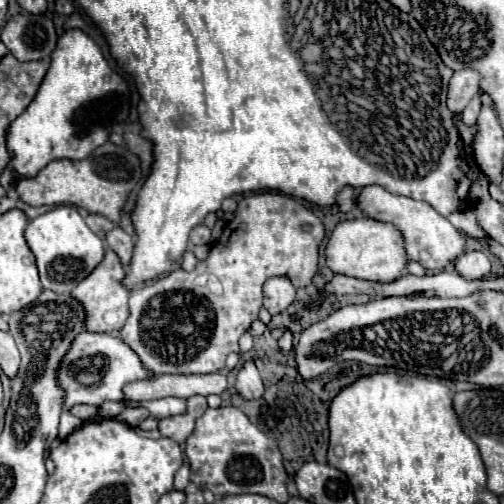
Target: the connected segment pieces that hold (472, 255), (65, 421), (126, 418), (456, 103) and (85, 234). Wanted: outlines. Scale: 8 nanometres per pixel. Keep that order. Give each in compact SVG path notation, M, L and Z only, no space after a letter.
M466 251L456 261L456 273L464 279L482 279L490 269L492 261L484 251Z
M64 411L62 419L60 419L60 437L58 439L66 439L66 435L70 435L74 429L78 429L82 425L80 419L76 419L74 415L70 415L68 411Z
M134 407L134 409L124 409L120 415L116 415L116 421L128 423L128 425L140 425L144 419L148 418L150 413L144 407Z
M462 69L452 75L448 83L448 99L446 99L446 105L450 107L452 113L460 113L470 103L470 99L480 89L478 81L480 81L480 75L474 69Z
M66 205L54 207L52 211L32 219L26 227L24 237L36 257L42 287L64 295L70 293L86 275L90 275L106 253L104 241L88 229L78 209Z

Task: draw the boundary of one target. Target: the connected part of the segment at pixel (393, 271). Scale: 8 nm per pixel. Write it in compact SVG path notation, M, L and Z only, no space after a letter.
M360 217L360 219L350 219L350 221L340 221L326 245L326 265L340 275L348 277L358 277L358 279L368 279L368 281L394 281L402 275L406 267L406 251L404 251L404 241L396 227L390 223L380 223L370 217Z

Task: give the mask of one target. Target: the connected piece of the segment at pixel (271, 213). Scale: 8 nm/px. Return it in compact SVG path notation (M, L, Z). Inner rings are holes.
M276 191L246 195L238 201L236 217L226 225L218 243L212 245L210 255L204 261L198 261L192 273L176 269L168 277L132 291L128 303L130 315L120 329L120 337L142 359L142 365L148 371L154 371L154 375L192 375L220 371L228 353L240 351L238 339L242 333L246 333L250 323L258 319L264 281L274 275L288 275L296 287L310 285L318 269L318 245L322 239L322 221L298 199ZM304 223L310 225L310 231L302 229Z

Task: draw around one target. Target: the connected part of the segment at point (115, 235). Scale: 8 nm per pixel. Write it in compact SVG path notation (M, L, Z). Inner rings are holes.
M114 227L112 231L106 233L106 243L108 243L108 247L120 257L120 263L122 263L124 267L128 267L128 263L130 263L130 259L132 259L134 239L132 239L128 233L124 233L120 227Z

